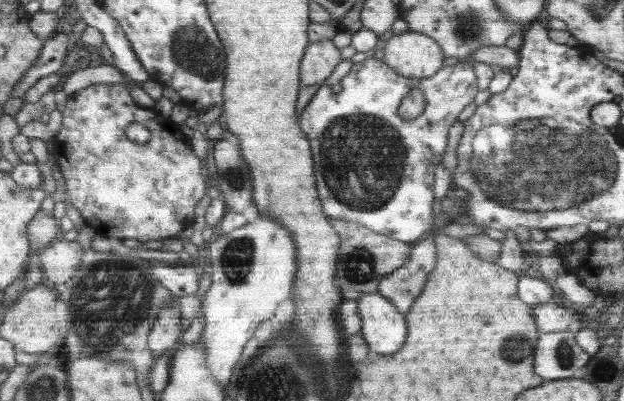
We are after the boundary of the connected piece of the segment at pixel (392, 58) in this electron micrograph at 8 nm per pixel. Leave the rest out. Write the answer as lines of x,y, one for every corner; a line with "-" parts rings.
411,30
394,34
383,51
382,60
407,77
428,78
447,65
447,54
434,38

